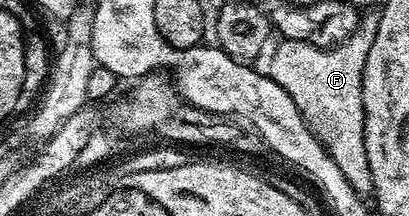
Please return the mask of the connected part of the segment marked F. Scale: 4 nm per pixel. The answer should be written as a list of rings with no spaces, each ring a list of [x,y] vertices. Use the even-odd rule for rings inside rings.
[[[362,16],[355,33],[344,43],[331,49],[317,49],[301,40],[282,40],[271,57],[268,76],[279,83],[292,97],[296,109],[306,124],[325,146],[339,166],[339,171],[351,184],[355,195],[368,200],[373,193],[370,161],[365,145],[365,112],[363,111],[362,81],[367,52],[378,30],[378,16]]]

